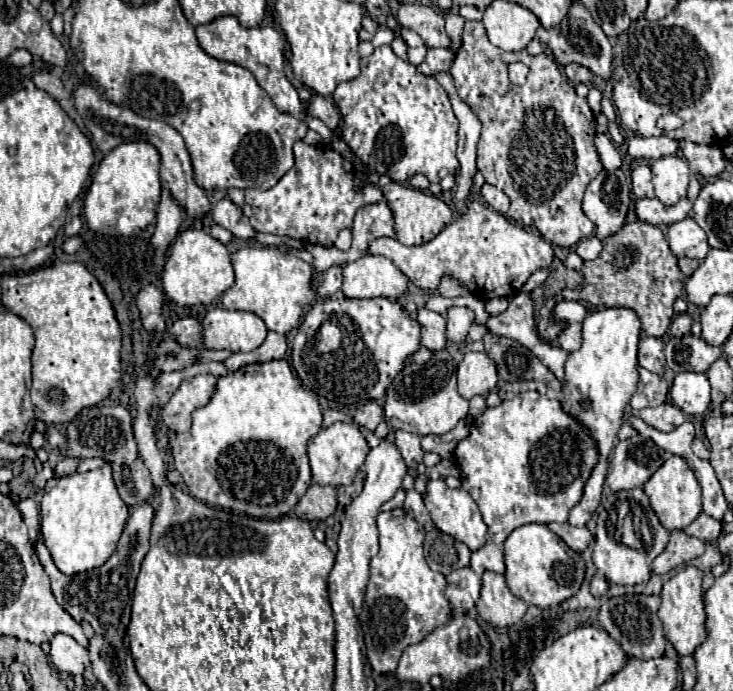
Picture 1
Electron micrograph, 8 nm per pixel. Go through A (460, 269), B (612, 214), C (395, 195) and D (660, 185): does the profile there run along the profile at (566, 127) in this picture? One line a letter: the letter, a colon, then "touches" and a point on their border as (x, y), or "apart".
A: touches (529, 228)
B: touches (583, 197)
C: apart
D: apart

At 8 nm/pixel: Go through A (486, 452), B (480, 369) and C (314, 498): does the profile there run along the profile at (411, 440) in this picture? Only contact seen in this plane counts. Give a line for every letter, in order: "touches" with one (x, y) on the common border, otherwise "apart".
A: apart
B: apart
C: apart

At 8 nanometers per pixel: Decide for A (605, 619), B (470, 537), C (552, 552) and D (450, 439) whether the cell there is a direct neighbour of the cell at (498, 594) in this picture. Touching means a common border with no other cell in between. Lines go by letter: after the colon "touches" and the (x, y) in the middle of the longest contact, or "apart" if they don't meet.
A: apart
B: apart
C: touches (512, 592)
D: apart

